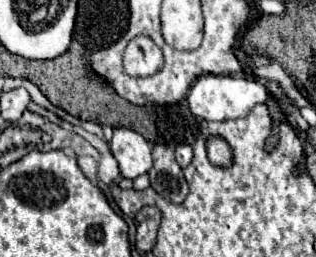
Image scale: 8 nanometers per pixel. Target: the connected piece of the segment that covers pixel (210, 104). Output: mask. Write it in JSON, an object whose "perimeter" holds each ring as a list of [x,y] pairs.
{"perimeter":[[[203,75],[195,81],[195,85],[187,95],[191,113],[207,121],[227,121],[227,119],[245,117],[257,103],[265,103],[267,99],[269,93],[261,83],[235,75]]]}

